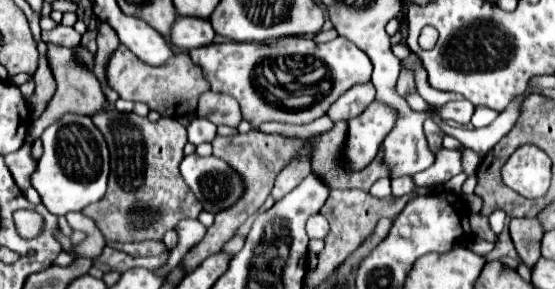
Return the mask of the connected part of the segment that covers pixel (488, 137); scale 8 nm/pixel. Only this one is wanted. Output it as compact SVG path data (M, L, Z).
M514 100L510 102L510 106L506 110L502 110L498 114L498 118L486 126L486 128L474 128L474 130L466 130L466 128L450 128L448 124L442 124L440 128L448 134L454 136L456 140L460 140L464 146L476 150L480 156L484 156L504 134L506 130L510 130L514 126L514 120L518 118L518 108L520 108L522 100Z

